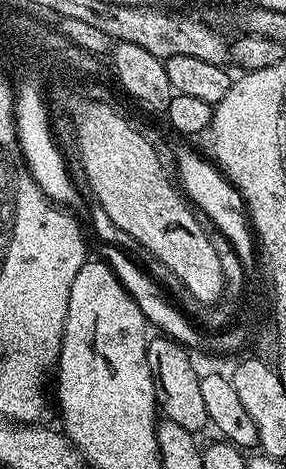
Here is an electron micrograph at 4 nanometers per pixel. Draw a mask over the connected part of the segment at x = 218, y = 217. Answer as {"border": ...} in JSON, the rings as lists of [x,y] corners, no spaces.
{"border":[[[190,150],[179,152],[176,164],[182,182],[182,184],[180,183],[181,189],[187,199],[198,210],[200,208],[204,212],[203,217],[218,228],[217,233],[230,242],[238,254],[245,272],[253,273],[253,270],[255,271],[258,266],[258,256],[244,201],[236,186],[229,182],[209,159],[206,160]]]}

